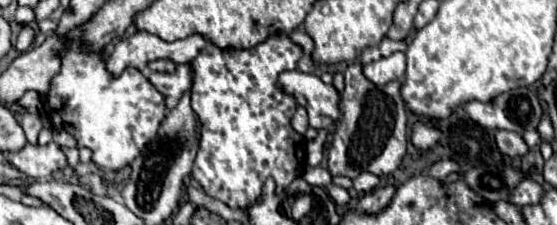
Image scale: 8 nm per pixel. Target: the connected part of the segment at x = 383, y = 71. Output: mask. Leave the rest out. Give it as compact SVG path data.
M395 52L387 58L379 58L375 62L369 62L363 66L365 78L369 78L373 84L381 86L391 80L401 80L405 76L405 54Z

